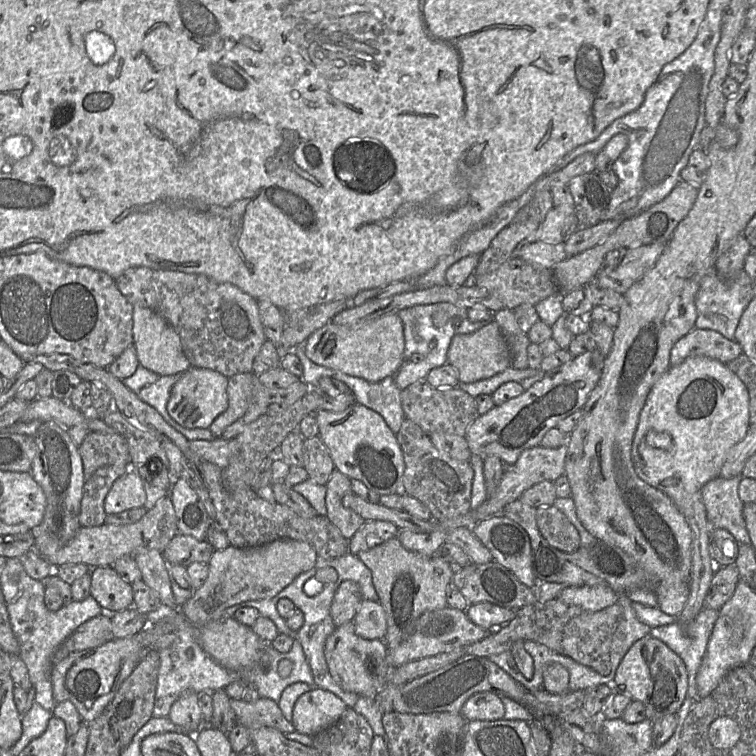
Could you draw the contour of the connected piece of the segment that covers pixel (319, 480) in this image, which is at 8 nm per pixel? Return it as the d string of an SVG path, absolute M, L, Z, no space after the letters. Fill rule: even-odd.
M319 436L307 438L303 443L304 468L309 478L319 485L327 485L334 462L329 451Z

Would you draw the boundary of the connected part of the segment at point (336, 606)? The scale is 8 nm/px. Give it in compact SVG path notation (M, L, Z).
M351 580L343 581L338 587L330 614L335 627L351 622L363 600L358 584Z

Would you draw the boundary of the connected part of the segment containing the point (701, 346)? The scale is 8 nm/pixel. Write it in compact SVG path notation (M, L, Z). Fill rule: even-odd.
M694 328L672 347L670 366L677 366L688 357L695 356L728 364L743 353L741 345L735 340L729 340L715 330Z

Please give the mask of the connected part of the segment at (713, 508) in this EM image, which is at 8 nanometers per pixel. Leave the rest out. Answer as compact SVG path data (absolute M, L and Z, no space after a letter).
M743 476L724 479L717 477L702 488L702 501L706 517L714 529L729 531L738 544L751 544L743 517L744 502L739 497L739 485Z

